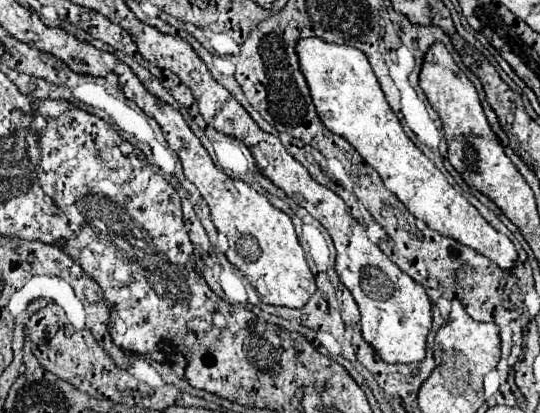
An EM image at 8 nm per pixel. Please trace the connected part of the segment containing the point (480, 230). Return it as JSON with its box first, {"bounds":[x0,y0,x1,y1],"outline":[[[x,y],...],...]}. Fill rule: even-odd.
{"bounds":[297,37,517,271],"outline":[[[319,37],[301,39],[297,43],[301,73],[305,75],[313,103],[323,125],[345,137],[357,153],[381,175],[385,187],[421,221],[437,233],[459,241],[497,263],[503,271],[511,271],[517,263],[515,245],[499,231],[495,231],[481,213],[457,193],[445,175],[427,159],[419,147],[405,135],[397,115],[389,107],[377,77],[363,51],[349,45],[325,43]]]}

